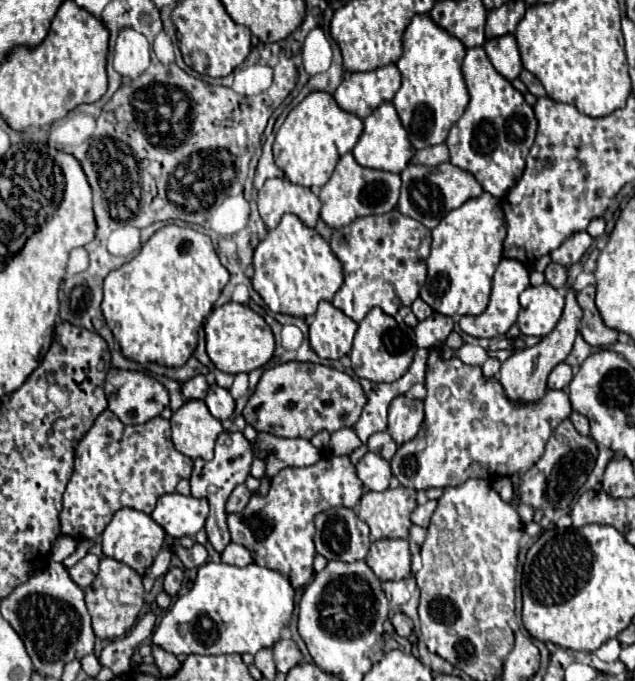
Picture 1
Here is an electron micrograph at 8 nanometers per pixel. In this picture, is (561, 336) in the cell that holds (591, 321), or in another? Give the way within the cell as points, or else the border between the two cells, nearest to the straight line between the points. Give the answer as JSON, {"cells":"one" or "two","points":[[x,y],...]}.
{"cells":"two","points":[[576,292],[577,302],[580,304],[580,307],[583,311],[583,317],[579,324],[579,334]]}

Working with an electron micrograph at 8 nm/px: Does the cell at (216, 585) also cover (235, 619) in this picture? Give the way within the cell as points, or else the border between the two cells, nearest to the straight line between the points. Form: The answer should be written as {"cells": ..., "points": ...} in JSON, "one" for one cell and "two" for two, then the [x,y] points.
{"cells":"one","points":[[233,606]]}

